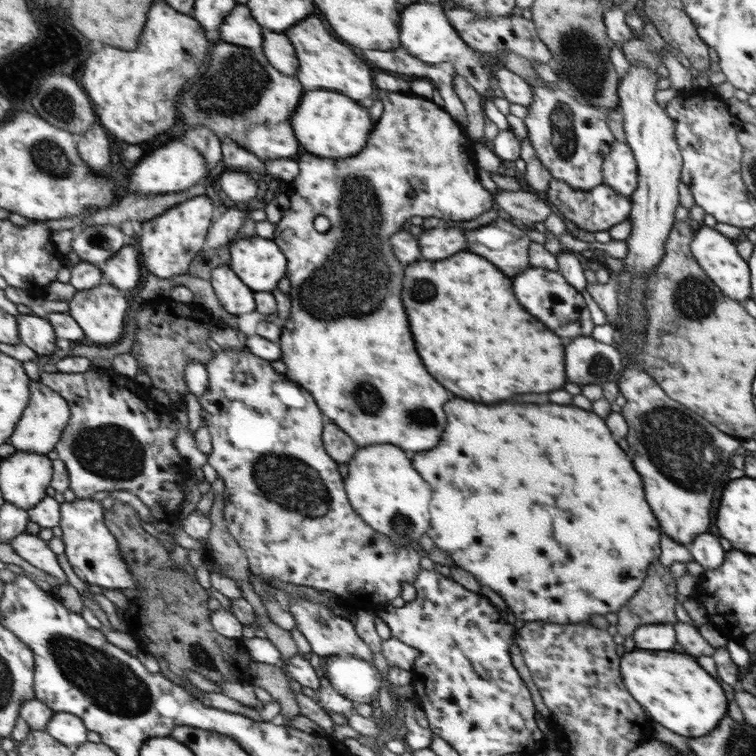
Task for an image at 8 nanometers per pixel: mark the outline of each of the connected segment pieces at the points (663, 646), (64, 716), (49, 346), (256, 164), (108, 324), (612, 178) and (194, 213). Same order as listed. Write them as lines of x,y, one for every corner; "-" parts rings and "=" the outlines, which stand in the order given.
648,624
637,627
631,638
637,649
671,650
671,644
675,644
675,636
672,624
=
67,712
55,713
46,728
47,732
66,744
73,752
87,742
87,726
82,718
=
19,313
17,322
19,322
19,336
22,343
37,355
50,354
54,358
54,354
59,349
55,346
58,336
48,319
33,314
=
222,138
223,160
226,170
242,170
243,172
261,172
268,174
267,163
262,161
256,154
243,148
231,138
=
102,282
95,288
76,291
69,302
71,304
69,313
80,324
86,338
105,346
112,346
121,339
125,330
125,316
127,310
131,309
125,294
116,285
=
613,142
603,162
603,184
615,193
629,197
635,191
637,169
633,153
627,144
=
207,196
191,198
163,213
163,216
149,220
143,224
143,236
139,242
139,250
143,256
145,268
153,275
170,279
175,275
185,274
191,268
191,262
203,250
205,236
213,224
213,200

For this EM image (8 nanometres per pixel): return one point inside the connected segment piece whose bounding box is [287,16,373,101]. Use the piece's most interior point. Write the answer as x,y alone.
325,63

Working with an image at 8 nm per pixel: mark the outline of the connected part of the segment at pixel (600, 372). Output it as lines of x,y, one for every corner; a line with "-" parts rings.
589,336
567,340
565,368
569,368
569,382
579,386
617,383
623,374
621,354
613,346
607,346

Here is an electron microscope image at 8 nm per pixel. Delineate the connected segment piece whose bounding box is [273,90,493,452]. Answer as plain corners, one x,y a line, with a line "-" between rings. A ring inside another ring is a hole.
384,90
377,92
377,96
381,100
383,114
377,120
377,128
373,128
363,152
341,160
341,164
335,164
335,160
321,160
311,154
303,154
296,162
299,174
291,181
291,206
283,220
276,224
273,237
288,257
292,290
289,295
293,306
279,344
288,378
311,394
326,421
337,424
341,432
349,432
349,436
353,436
353,444
393,444
405,448
405,452
421,452
440,442
439,434
445,426
441,406
447,402
449,392
425,372
419,356
415,354
407,318
399,300
403,270
391,256
387,238
401,228
405,218
433,216
441,220
473,220
491,210
493,200
491,194
479,184
473,168
471,140
463,138
461,128
447,112
429,99
-
317,216
325,216
329,220
327,231
321,232
321,228
317,228
-
371,314
375,316
377,330
369,336
351,336
351,340
355,340
353,344
343,344
349,336
323,336
325,328
309,328
311,318
327,322
335,318
361,318

